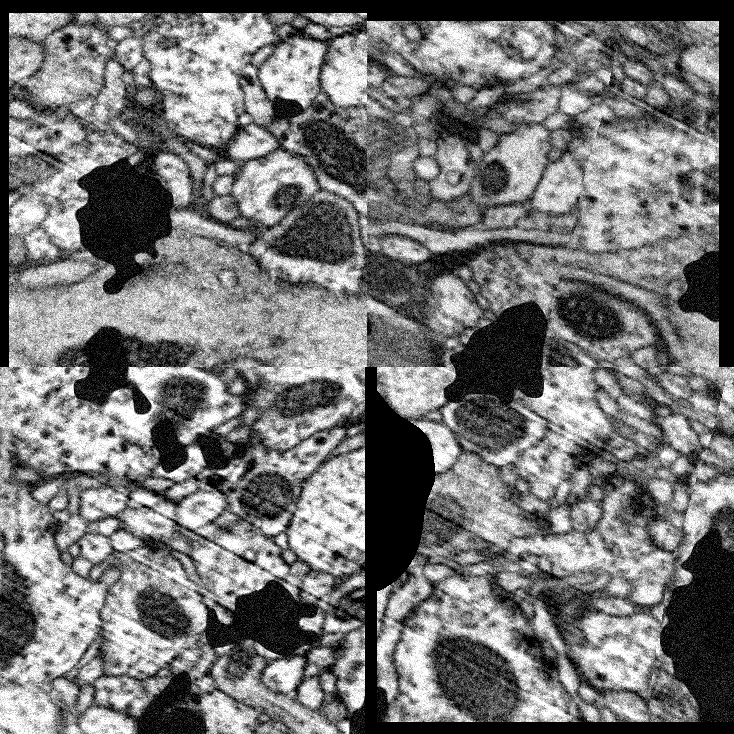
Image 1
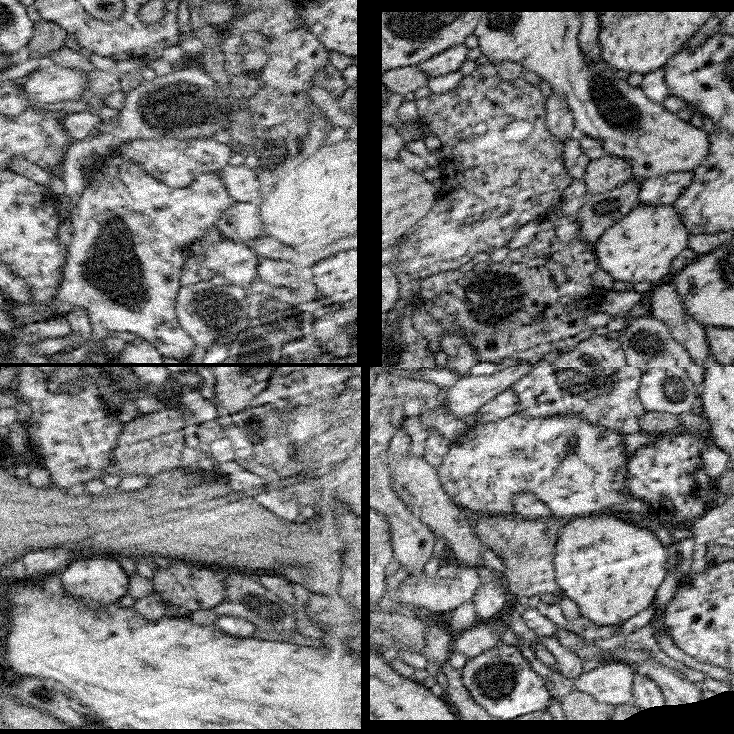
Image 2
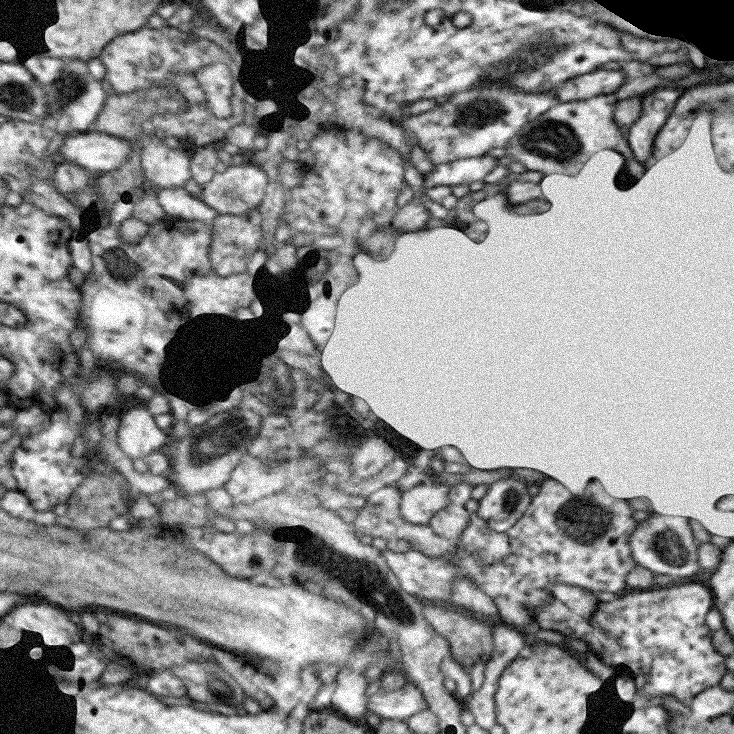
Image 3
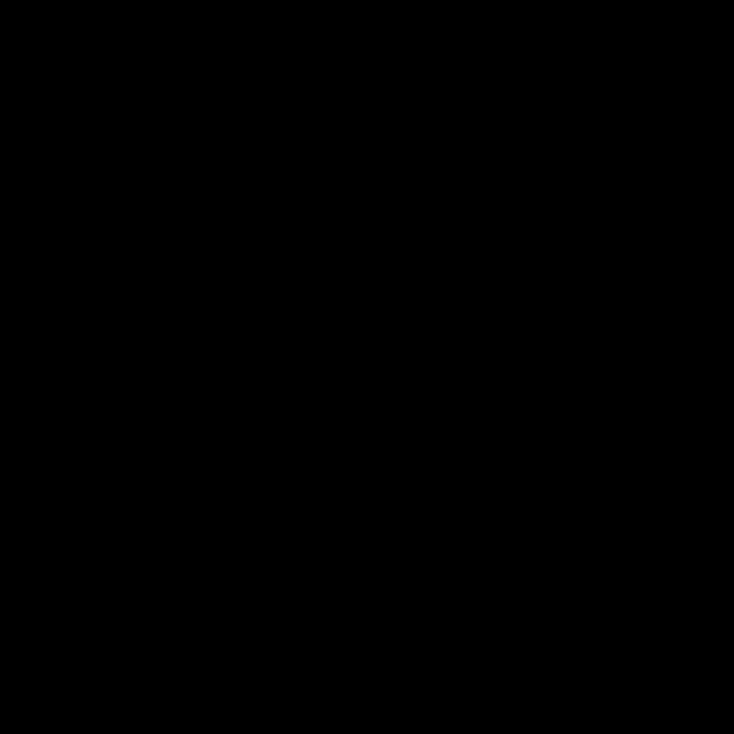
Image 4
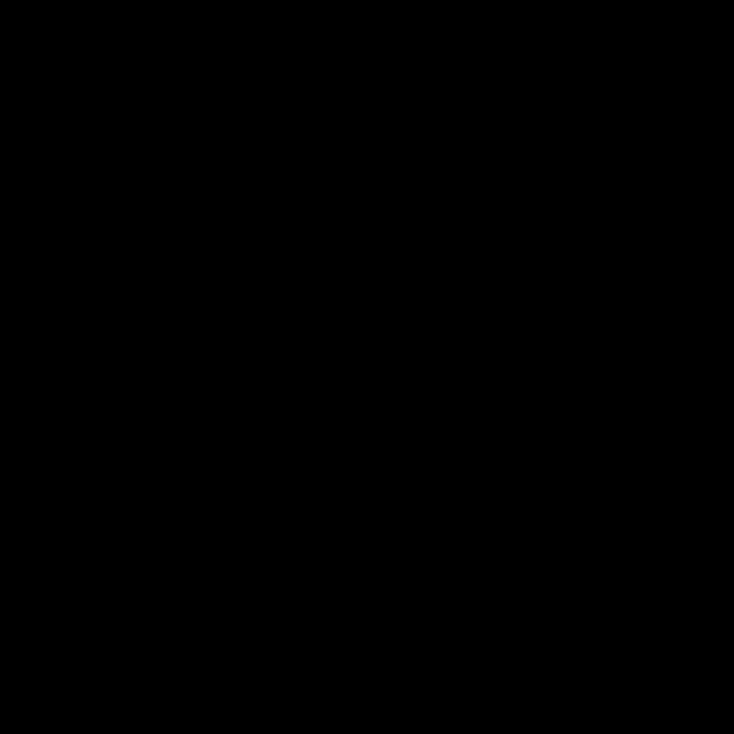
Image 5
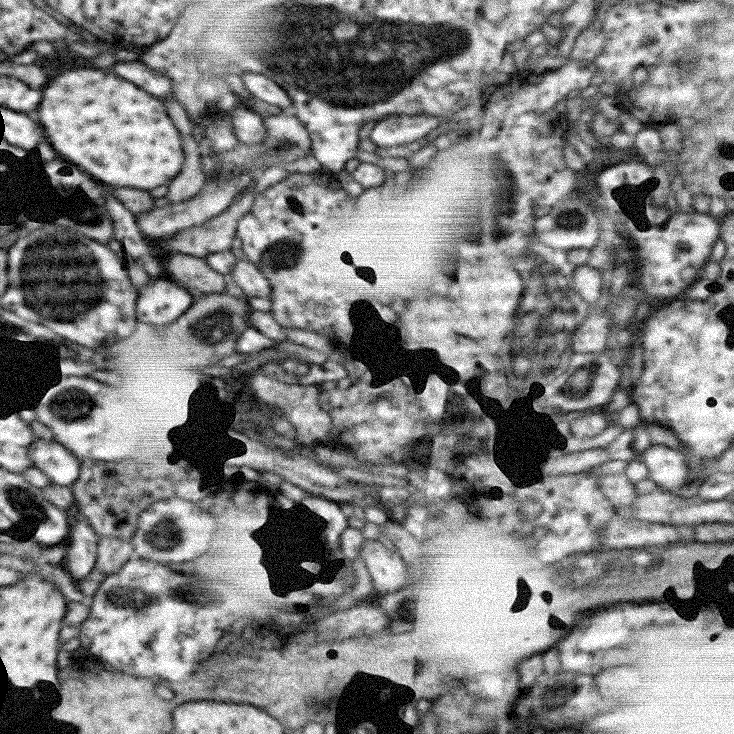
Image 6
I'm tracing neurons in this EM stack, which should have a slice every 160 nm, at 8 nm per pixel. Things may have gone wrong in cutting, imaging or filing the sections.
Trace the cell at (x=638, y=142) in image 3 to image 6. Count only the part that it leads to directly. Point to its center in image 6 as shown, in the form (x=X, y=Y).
(x=159, y=86)

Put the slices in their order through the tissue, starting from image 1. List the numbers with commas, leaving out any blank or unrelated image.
1, 6, 3, 2

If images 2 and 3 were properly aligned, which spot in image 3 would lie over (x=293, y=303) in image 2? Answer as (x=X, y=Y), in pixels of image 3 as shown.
(x=288, y=373)

